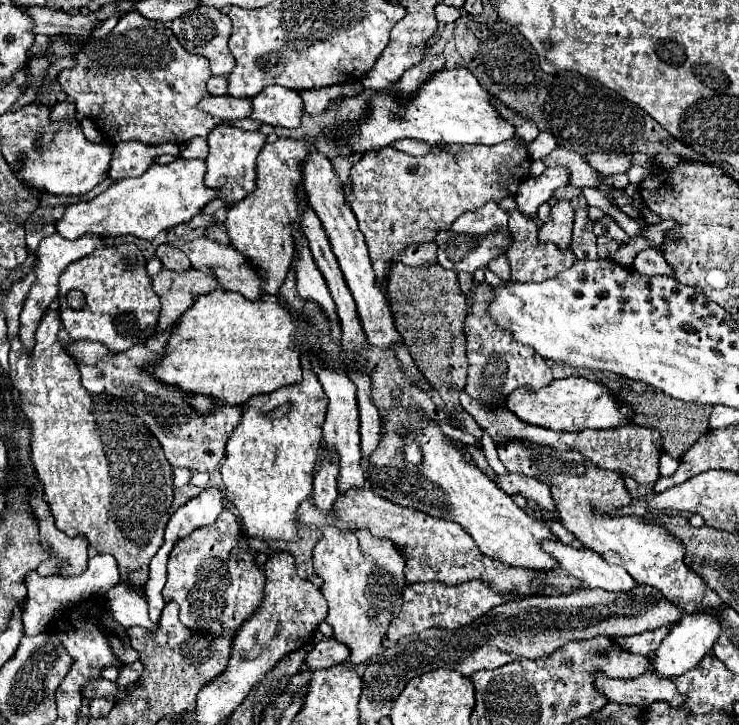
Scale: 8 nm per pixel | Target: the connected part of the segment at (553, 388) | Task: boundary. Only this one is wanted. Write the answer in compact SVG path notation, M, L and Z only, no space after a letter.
M585 377L555 379L551 385L539 391L517 389L507 399L507 409L519 419L531 425L539 425L553 431L583 431L583 429L615 429L619 425L631 423L629 407L619 403L619 399L603 383L589 381Z

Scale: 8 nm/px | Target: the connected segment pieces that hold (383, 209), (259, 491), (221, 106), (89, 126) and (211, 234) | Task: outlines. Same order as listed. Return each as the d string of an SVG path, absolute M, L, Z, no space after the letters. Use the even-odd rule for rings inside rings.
M497 97L493 99L501 115L517 127L515 139L499 145L449 147L443 153L425 157L413 157L397 151L395 147L383 147L381 151L367 151L363 159L353 165L351 209L359 221L361 233L365 235L377 285L385 293L387 301L389 295L385 291L385 277L391 263L403 253L403 249L417 243L435 241L437 233L447 231L457 217L467 211L477 211L487 201L501 201L503 197L515 195L517 187L529 175L531 159L517 139L521 137L525 143L529 143L539 135L539 129L529 119L509 111Z
M303 357L303 381L281 387L267 395L251 397L245 403L243 419L227 441L227 455L221 465L221 477L231 503L237 507L243 523L245 539L259 541L297 541L299 515L297 509L305 499L313 497L313 475L319 465L321 425L325 419L327 399L323 387ZM291 403L291 411L277 419L265 419L271 409Z
M211 95L199 103L199 107L205 113L211 113L213 117L225 121L235 121L235 119L245 119L249 117L251 111L251 99L235 99L231 95Z
M83 119L80 122L82 131L85 135L85 137L93 142L93 143L99 143L101 141L103 141L103 137L102 135L99 133L97 127L95 126L95 124L93 123L93 121L91 121L91 119Z
M215 221L211 227L207 227L203 237L211 239L211 241L217 241L221 245L229 245L229 235L225 235L225 223L219 223L219 221Z

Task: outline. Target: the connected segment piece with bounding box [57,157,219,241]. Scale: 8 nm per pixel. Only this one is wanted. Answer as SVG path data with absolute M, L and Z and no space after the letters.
M177 157L167 165L153 163L149 171L143 173L141 177L115 181L109 189L99 193L95 199L69 205L63 219L57 221L57 231L69 241L85 233L97 233L107 237L135 235L141 239L153 239L155 235L145 235L145 229L149 233L159 233L179 223L187 223L195 215L199 215L207 203L219 197L217 189L205 187L203 177L205 177L203 159Z

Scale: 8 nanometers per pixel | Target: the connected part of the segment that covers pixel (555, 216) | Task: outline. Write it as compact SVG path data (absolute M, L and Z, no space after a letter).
M559 199L551 207L551 215L549 215L547 223L543 223L539 229L539 241L541 243L555 243L563 251L569 249L571 231L573 231L573 217L575 217L575 211L569 205L569 201Z

